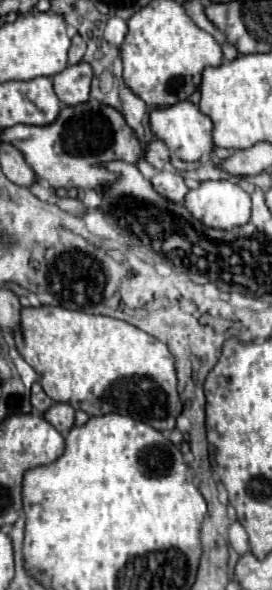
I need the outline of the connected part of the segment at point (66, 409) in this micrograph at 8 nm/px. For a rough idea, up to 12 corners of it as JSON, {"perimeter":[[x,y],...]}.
{"perimeter":[[53,404],[43,418],[63,436],[73,428],[71,404]]}

